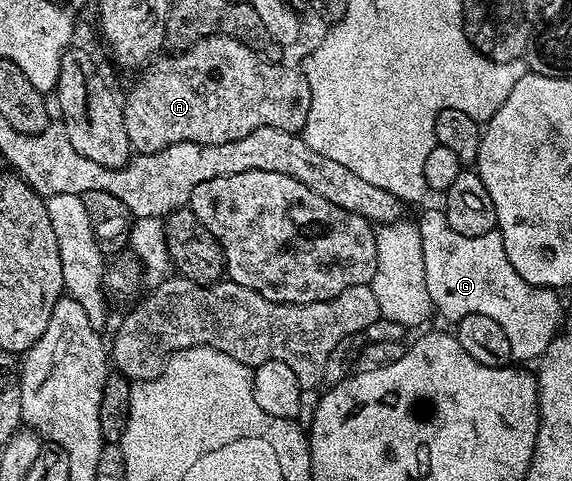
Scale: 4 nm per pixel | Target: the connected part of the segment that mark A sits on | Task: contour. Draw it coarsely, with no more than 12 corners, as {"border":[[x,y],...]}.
{"border":[[232,36],[152,59],[122,106],[139,154],[299,134],[302,70]]}

